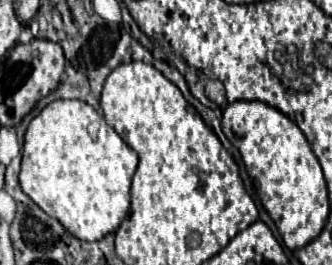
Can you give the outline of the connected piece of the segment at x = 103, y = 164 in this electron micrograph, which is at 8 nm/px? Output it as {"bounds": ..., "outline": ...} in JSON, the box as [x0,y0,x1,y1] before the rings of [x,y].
{"bounds":[20,100,138,242],"outline":[[[54,100],[32,118],[24,134],[20,188],[48,216],[56,218],[72,236],[94,242],[116,232],[130,210],[130,180],[138,166],[138,154],[106,124],[106,120],[82,100]]]}

